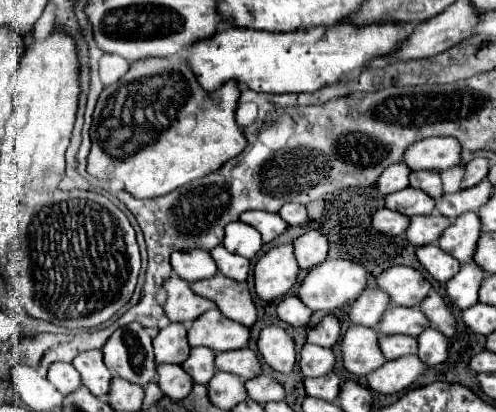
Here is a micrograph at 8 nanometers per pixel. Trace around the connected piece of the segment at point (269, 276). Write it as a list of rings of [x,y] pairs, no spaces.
[[[293,245],[269,249],[255,265],[255,291],[261,299],[271,301],[287,295],[299,277]]]

